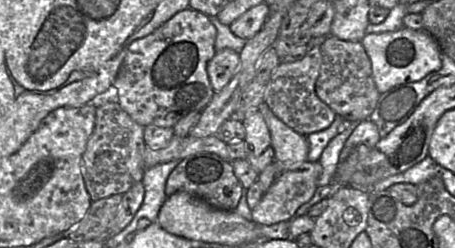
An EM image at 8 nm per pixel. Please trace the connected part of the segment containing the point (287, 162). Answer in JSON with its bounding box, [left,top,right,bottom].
[258,103,309,171]

